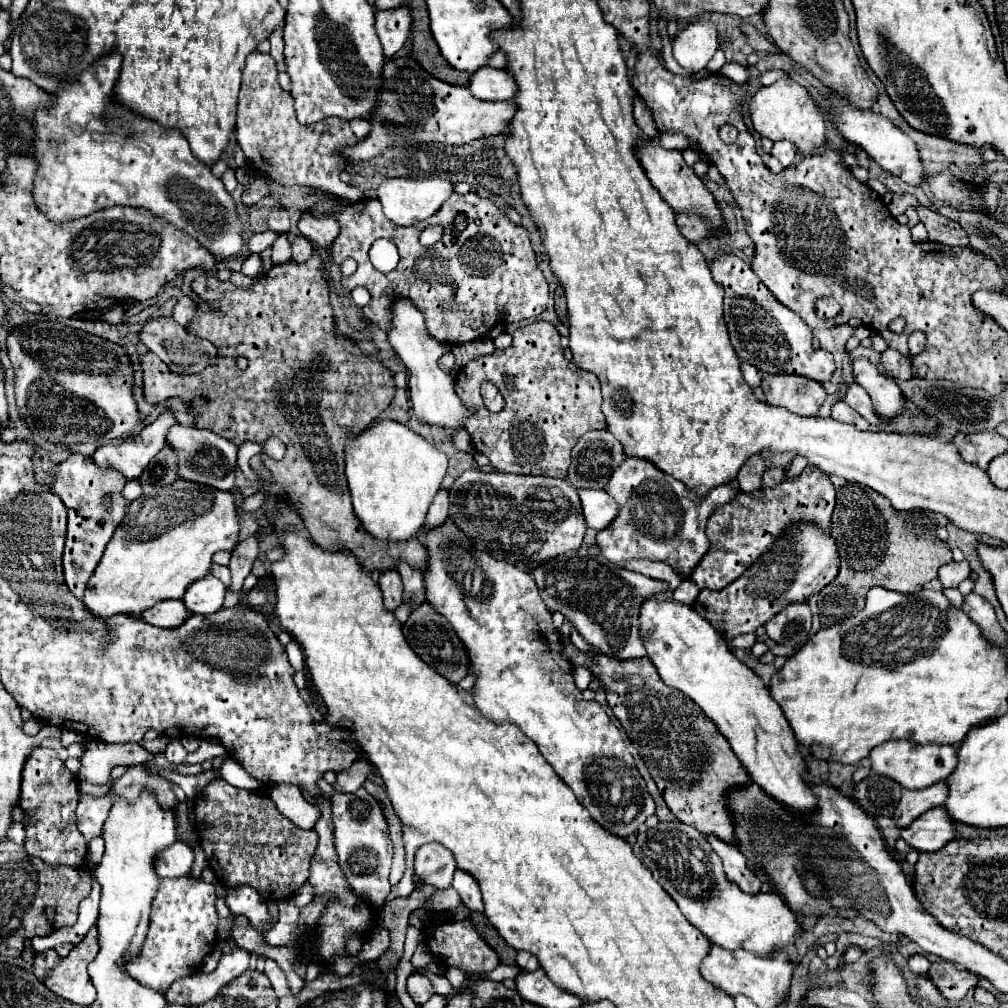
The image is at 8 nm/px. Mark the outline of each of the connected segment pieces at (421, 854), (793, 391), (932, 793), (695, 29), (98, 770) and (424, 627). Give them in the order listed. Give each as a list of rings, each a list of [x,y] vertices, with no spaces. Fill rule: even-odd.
[[[428,842],[422,848],[418,848],[414,868],[416,876],[420,876],[426,884],[432,884],[442,890],[452,884],[456,862],[452,858],[452,852],[448,852],[448,848],[436,842]]]
[[[772,374],[764,376],[760,388],[764,390],[766,402],[772,406],[782,406],[800,416],[818,414],[826,400],[826,390],[820,382],[808,380],[806,376],[792,374]]]
[[[936,782],[924,790],[904,790],[900,804],[894,812],[898,826],[910,826],[920,814],[934,806],[942,806],[948,800],[948,786],[946,782]]]
[[[706,20],[692,22],[672,40],[672,52],[676,62],[690,72],[704,70],[716,50],[718,50],[716,26]]]
[[[84,740],[82,752],[76,778],[94,786],[108,784],[110,772],[118,764],[132,766],[146,764],[150,760],[150,752],[146,752],[140,744],[104,744],[102,740]]]
[[[424,602],[420,608],[416,608],[410,614],[410,618],[404,624],[404,636],[406,636],[406,642],[410,644],[410,648],[430,668],[434,668],[438,674],[442,674],[450,684],[458,686],[460,680],[470,674],[470,660],[468,660],[468,652],[464,650],[462,640],[456,636],[452,624],[448,624],[448,620],[444,616],[440,616],[428,602]]]

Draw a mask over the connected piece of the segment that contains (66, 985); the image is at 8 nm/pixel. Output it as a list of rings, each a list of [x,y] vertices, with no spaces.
[[[96,924],[90,928],[90,932],[74,944],[70,954],[60,960],[60,964],[48,972],[44,984],[58,996],[80,1004],[90,1006],[96,1000],[94,984],[86,972],[92,958],[98,954],[98,942],[96,942]]]

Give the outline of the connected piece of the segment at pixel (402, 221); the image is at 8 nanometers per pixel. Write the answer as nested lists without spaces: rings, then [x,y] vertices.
[[[390,178],[378,186],[378,200],[382,202],[386,218],[400,226],[414,226],[416,222],[430,218],[434,212],[440,210],[440,206],[452,194],[454,194],[454,184],[450,180],[440,180],[440,178],[424,178],[424,180]]]

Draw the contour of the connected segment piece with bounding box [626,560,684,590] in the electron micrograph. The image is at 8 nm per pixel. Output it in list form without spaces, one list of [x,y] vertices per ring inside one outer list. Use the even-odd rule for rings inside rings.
[[[638,560],[638,562],[628,562],[626,564],[628,570],[634,570],[634,572],[640,572],[640,574],[646,574],[650,578],[656,578],[656,580],[666,580],[672,590],[684,582],[684,578],[668,564],[654,564],[654,562],[648,562],[648,560]]]

